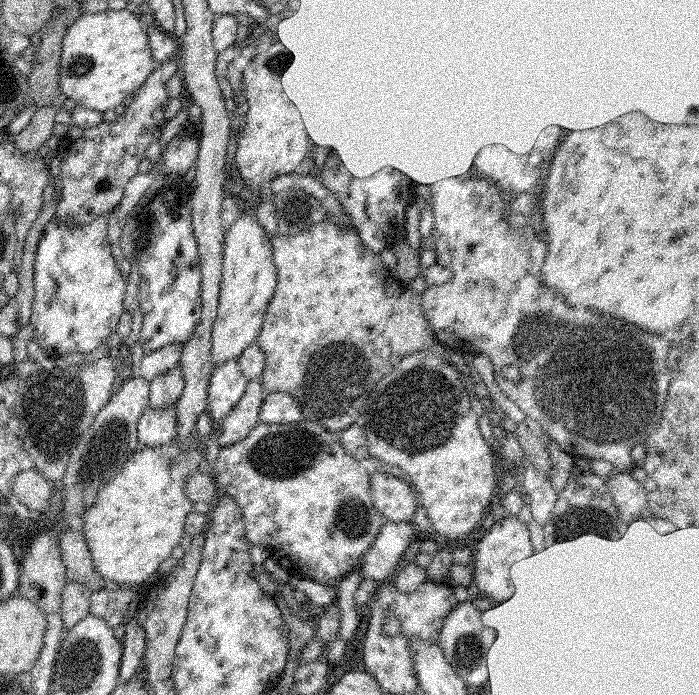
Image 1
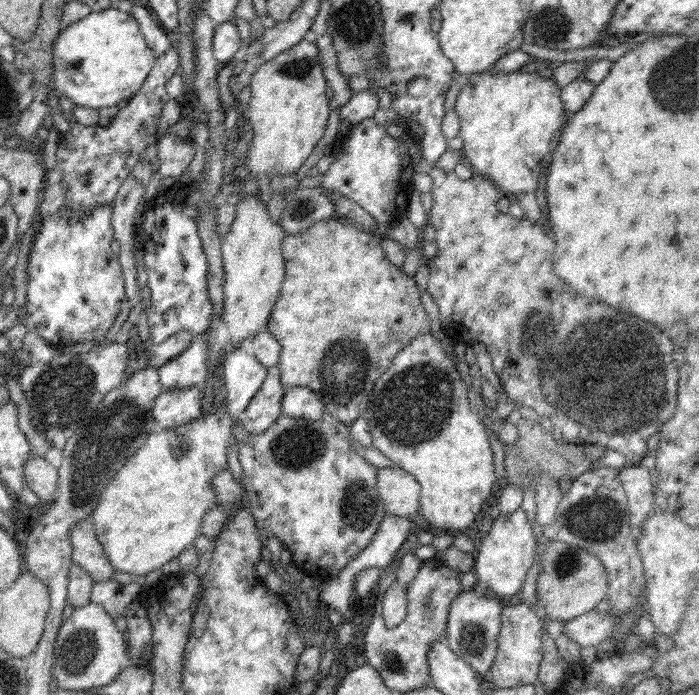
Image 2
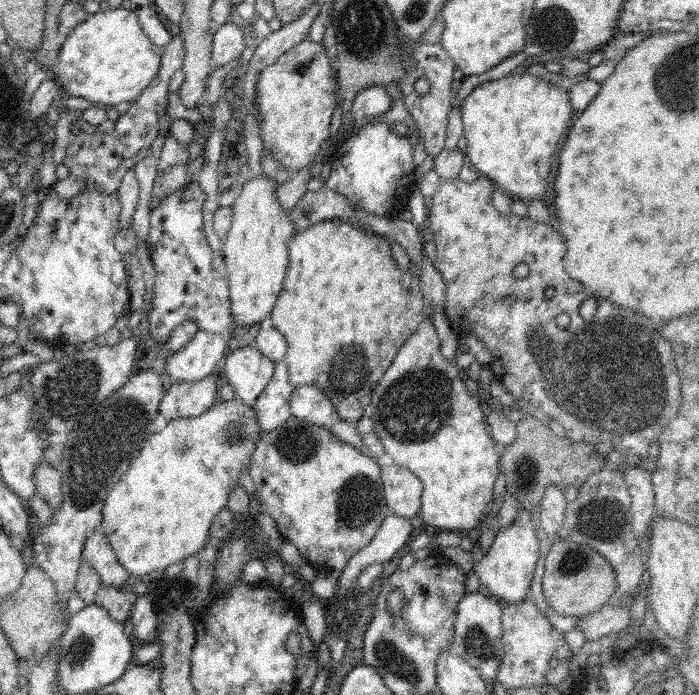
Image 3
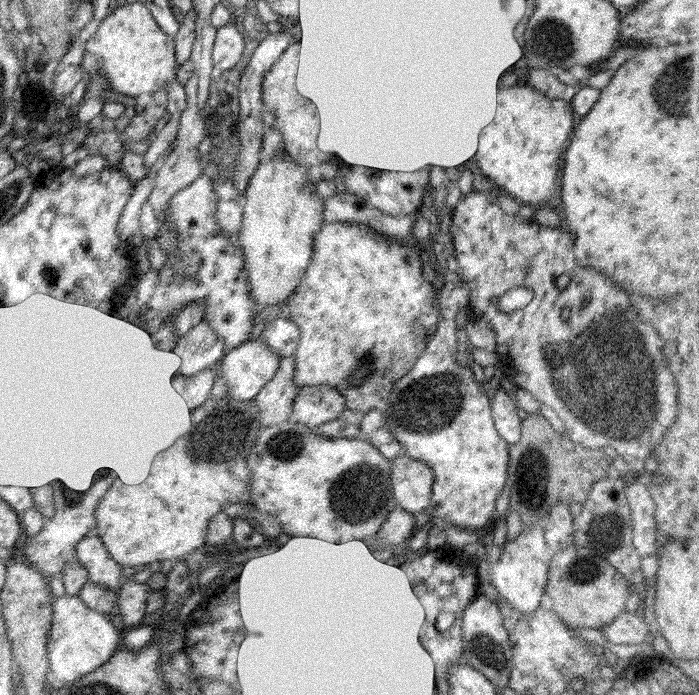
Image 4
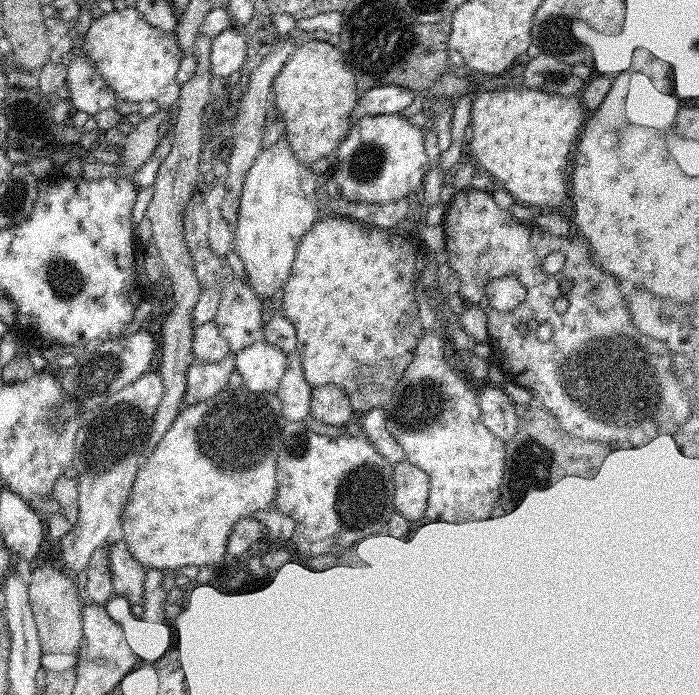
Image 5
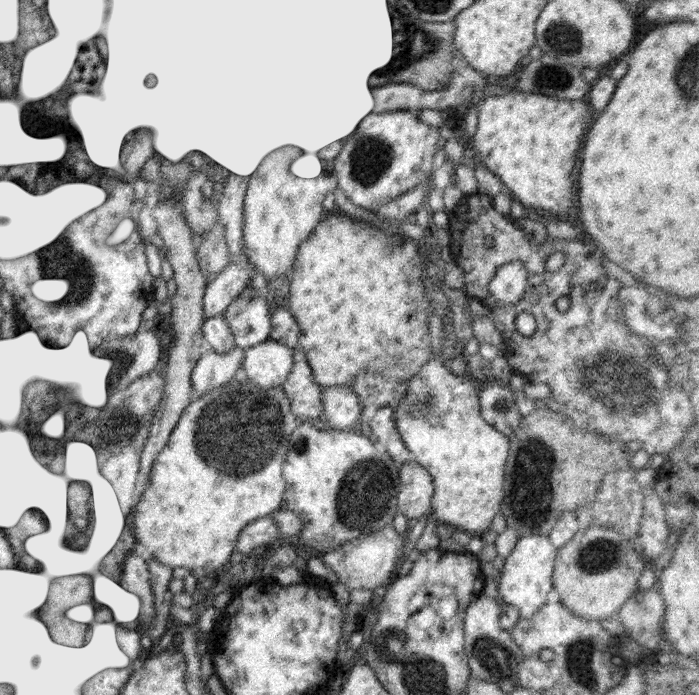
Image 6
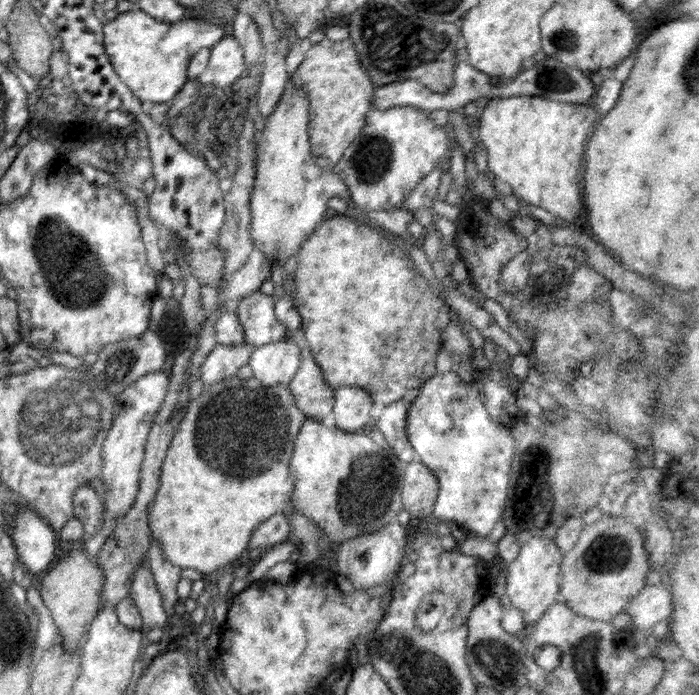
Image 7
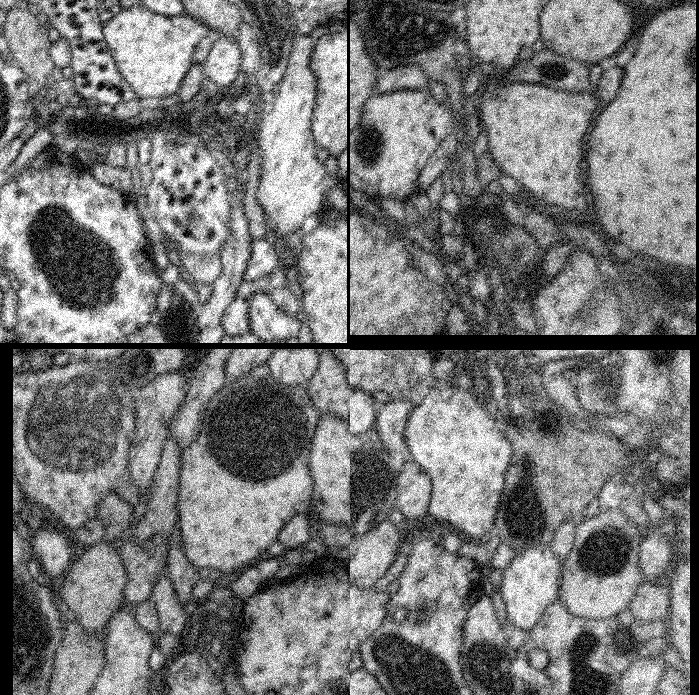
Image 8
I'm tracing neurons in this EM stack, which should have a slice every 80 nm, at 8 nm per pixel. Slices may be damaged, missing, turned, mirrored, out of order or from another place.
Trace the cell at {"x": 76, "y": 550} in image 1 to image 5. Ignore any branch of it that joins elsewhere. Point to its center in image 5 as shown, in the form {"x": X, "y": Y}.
{"x": 127, "y": 575}

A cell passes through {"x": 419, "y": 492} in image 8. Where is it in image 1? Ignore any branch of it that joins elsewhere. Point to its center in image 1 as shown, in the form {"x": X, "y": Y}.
{"x": 395, "y": 500}

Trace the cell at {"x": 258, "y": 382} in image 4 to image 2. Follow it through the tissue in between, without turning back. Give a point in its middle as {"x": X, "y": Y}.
{"x": 244, "y": 377}

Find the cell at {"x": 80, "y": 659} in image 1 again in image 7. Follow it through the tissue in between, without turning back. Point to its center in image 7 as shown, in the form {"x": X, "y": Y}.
{"x": 108, "y": 654}

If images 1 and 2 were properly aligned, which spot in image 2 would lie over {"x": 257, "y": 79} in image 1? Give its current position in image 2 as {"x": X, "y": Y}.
{"x": 260, "y": 86}

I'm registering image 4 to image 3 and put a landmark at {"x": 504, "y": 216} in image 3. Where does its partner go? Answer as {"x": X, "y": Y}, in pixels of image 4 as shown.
{"x": 511, "y": 220}

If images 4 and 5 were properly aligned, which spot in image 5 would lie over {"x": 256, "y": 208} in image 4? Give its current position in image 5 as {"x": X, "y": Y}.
{"x": 244, "y": 215}

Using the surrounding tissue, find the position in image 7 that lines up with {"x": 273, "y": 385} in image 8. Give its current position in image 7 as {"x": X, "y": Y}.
{"x": 260, "y": 384}

